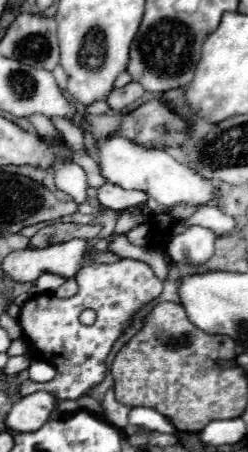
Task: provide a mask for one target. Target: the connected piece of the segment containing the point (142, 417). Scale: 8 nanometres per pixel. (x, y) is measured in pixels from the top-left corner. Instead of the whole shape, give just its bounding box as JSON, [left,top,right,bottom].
[129,408,177,434]

